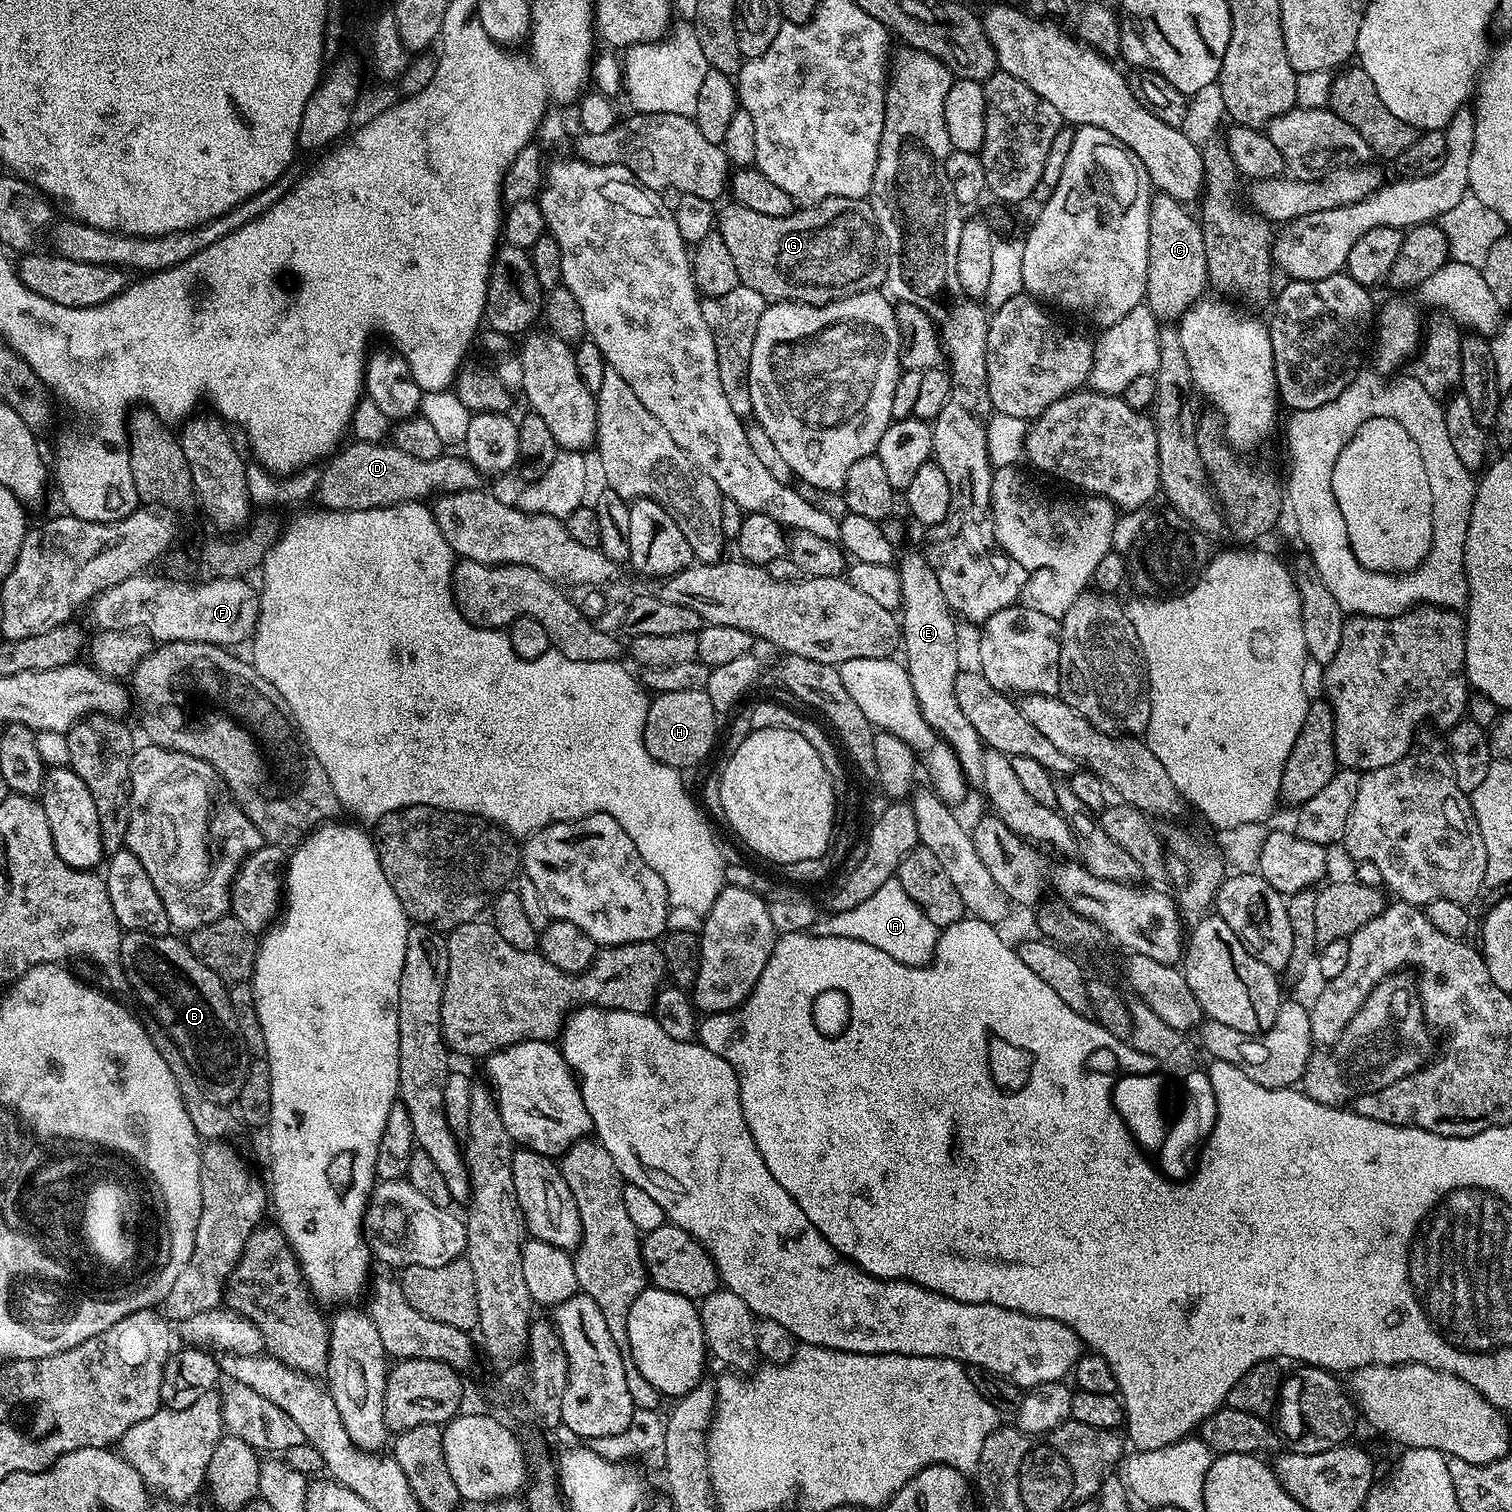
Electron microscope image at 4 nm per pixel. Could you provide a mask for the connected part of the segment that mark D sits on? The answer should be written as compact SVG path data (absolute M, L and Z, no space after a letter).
M392 442L351 443L345 443L323 465L319 478L318 497L320 496L321 502L324 503L321 505L325 509L334 512L353 512L385 508L391 504L405 502L424 502L437 494L480 488L482 484L480 482L482 473L463 455L443 454L433 461L422 461L403 453Z

